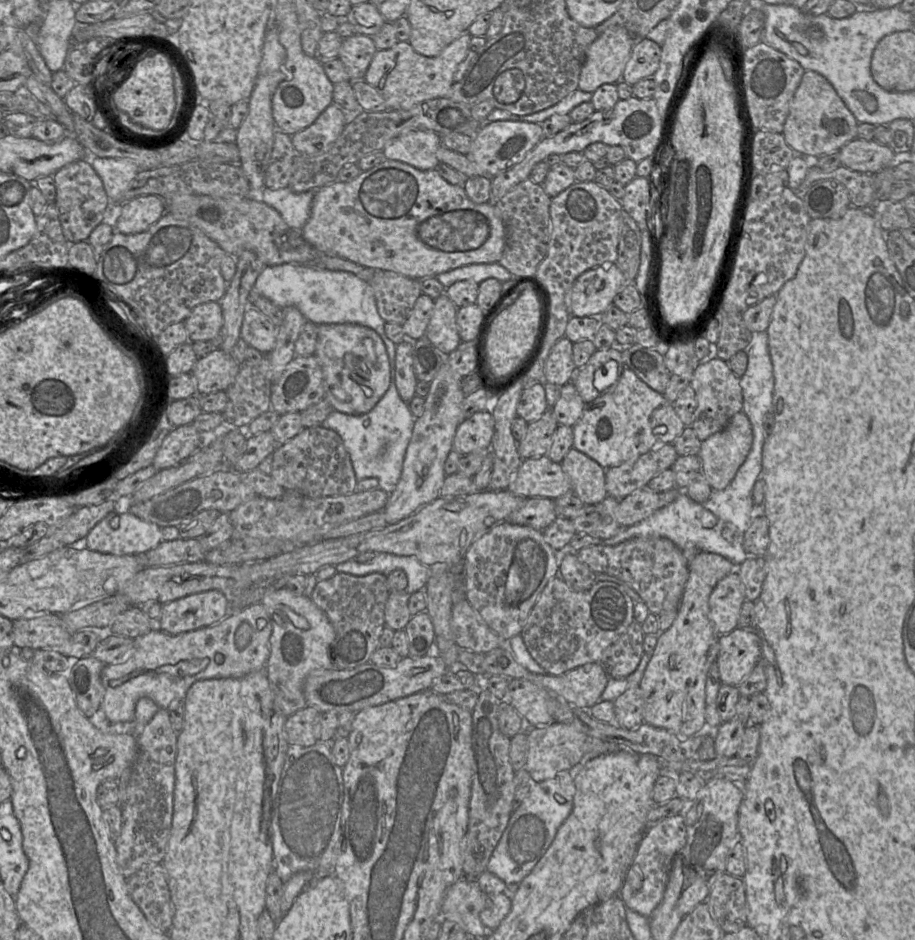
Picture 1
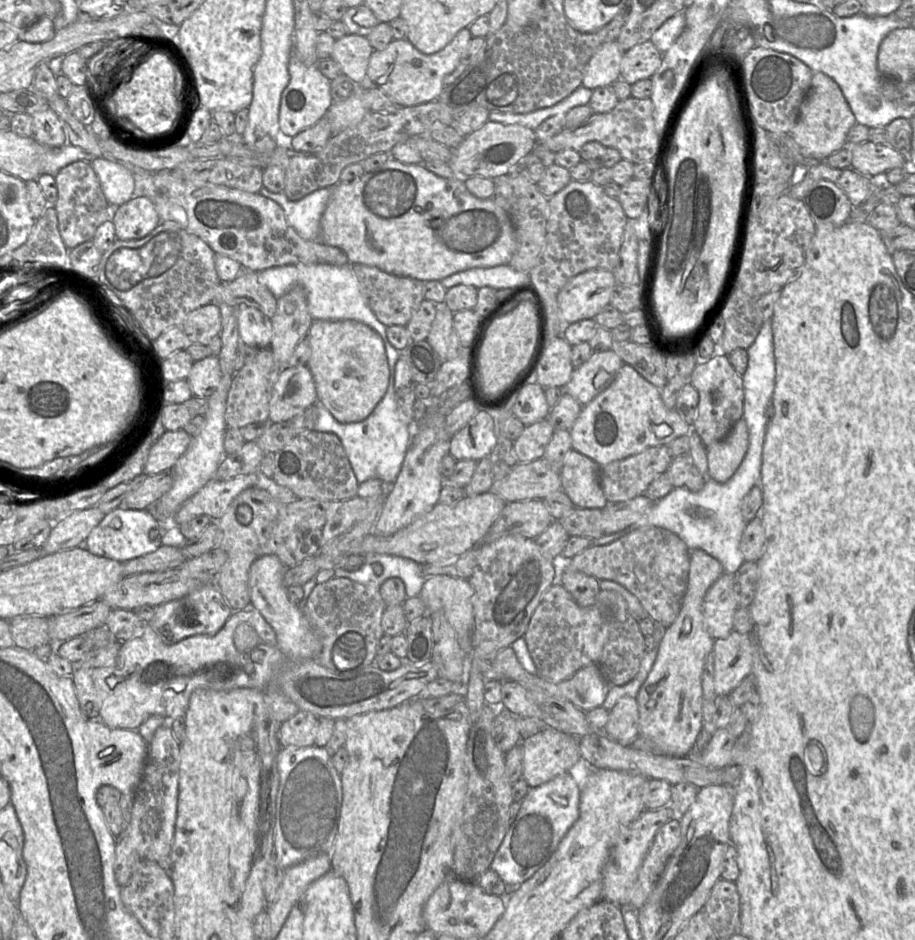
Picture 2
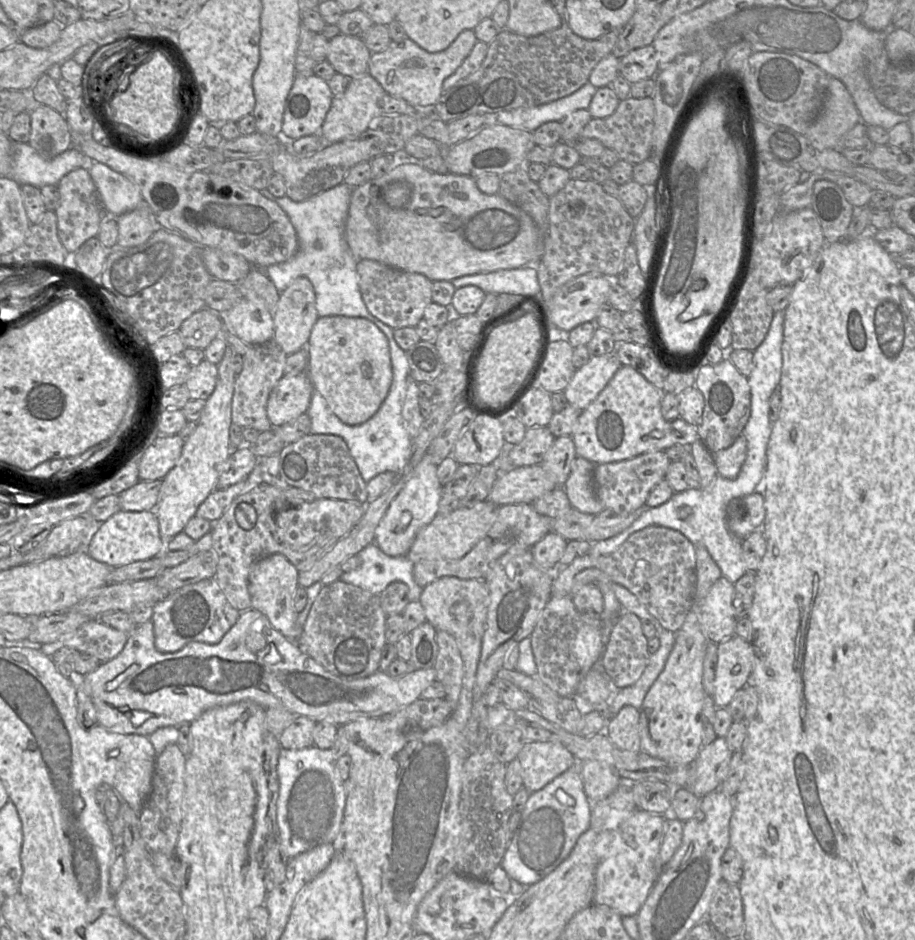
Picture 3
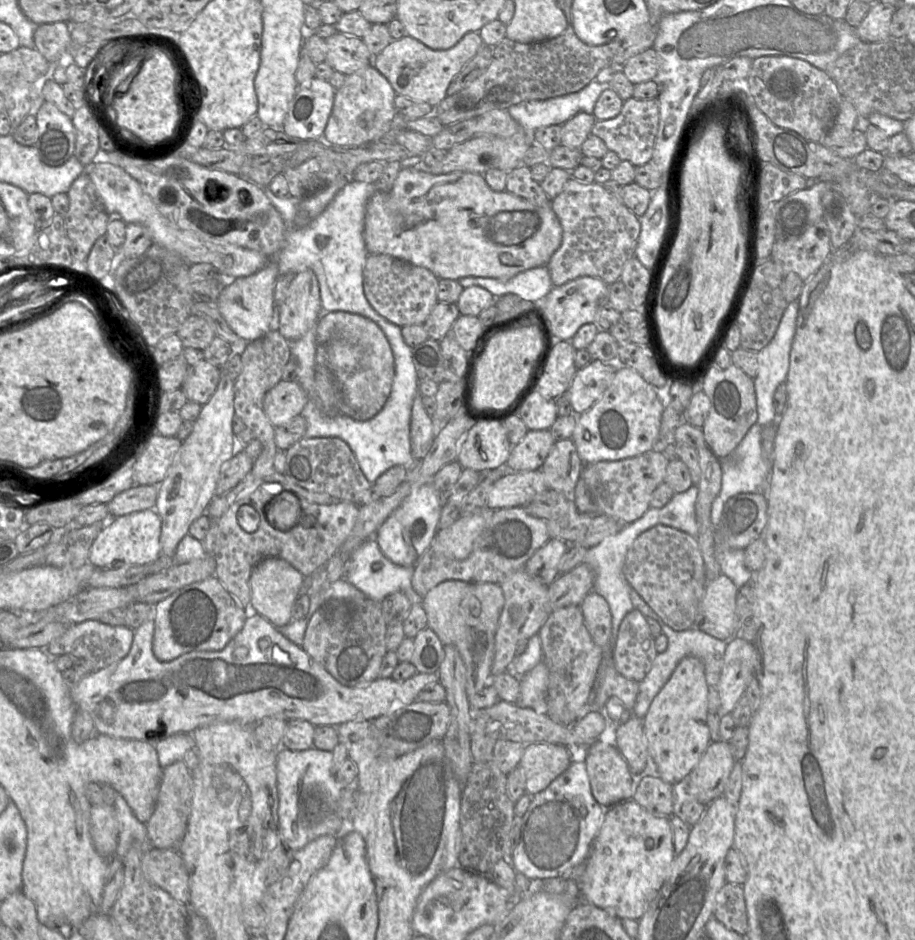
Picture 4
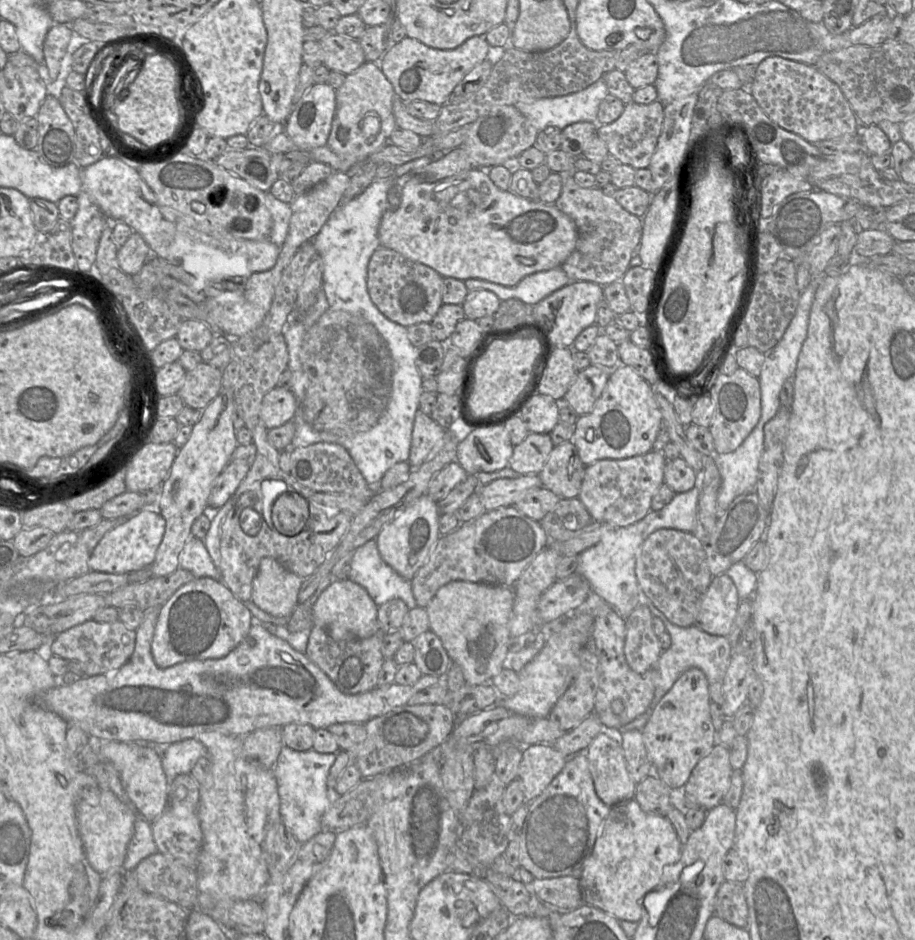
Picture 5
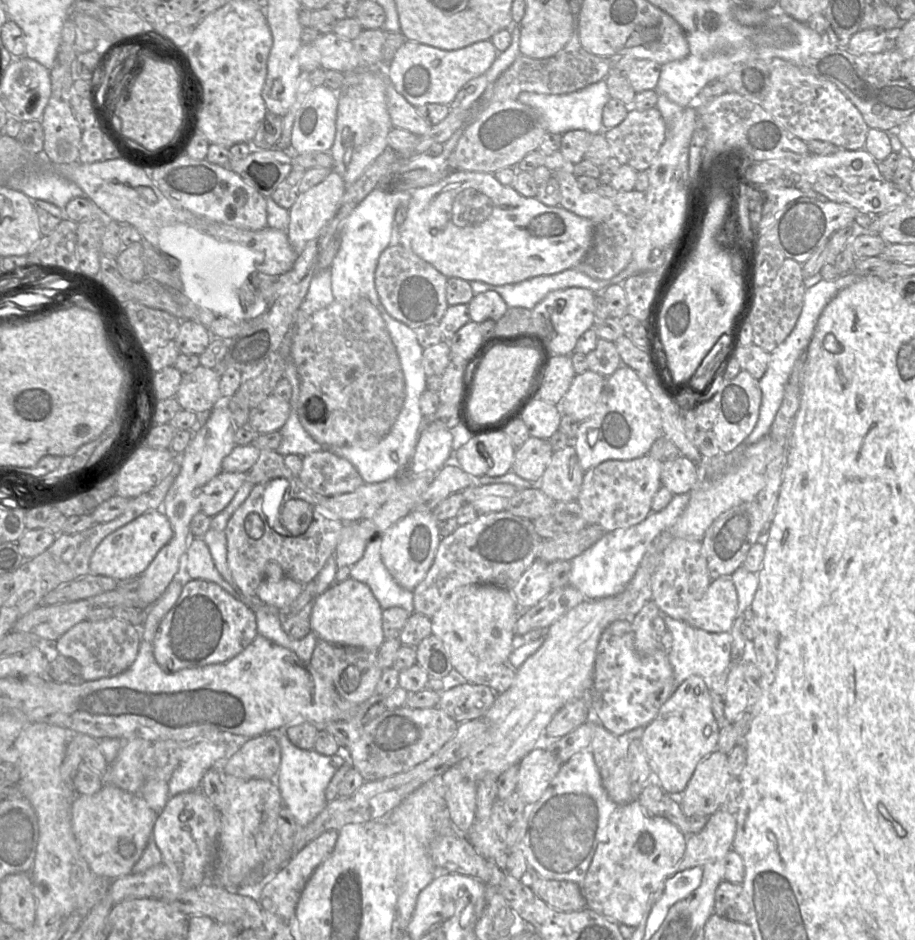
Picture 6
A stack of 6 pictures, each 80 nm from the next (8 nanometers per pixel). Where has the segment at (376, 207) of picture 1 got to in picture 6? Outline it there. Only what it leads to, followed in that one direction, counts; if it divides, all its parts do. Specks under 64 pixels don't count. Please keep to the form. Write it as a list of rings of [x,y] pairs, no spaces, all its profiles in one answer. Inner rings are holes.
[[[451,171],[436,184],[411,192],[407,218],[400,227],[400,244],[433,265],[447,278],[480,281],[501,286],[556,274],[575,268],[589,251],[593,223],[561,206],[547,206],[536,197],[519,194],[512,186],[502,185],[491,173]]]

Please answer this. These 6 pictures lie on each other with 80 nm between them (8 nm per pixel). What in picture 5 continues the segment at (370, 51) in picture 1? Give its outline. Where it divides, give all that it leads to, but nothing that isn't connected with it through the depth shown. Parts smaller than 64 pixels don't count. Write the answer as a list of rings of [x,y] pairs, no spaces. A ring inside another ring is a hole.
[[[331,32],[320,43],[325,52],[324,65],[330,71],[348,75],[356,71],[365,62],[365,54],[359,39],[349,38]]]

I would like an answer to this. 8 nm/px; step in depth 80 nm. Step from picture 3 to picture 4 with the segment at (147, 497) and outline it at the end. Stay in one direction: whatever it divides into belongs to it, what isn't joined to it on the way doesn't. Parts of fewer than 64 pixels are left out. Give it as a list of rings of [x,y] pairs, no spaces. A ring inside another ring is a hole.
[[[133,485],[116,495],[108,504],[110,517],[119,517],[133,512],[155,509],[157,485]]]

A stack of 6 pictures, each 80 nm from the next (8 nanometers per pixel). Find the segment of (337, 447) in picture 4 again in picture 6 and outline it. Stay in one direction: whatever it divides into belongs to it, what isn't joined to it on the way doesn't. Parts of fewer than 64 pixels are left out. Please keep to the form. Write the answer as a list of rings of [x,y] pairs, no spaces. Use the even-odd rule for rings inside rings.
[[[328,451],[304,456],[298,477],[307,487],[324,496],[351,493],[365,483],[348,460]]]

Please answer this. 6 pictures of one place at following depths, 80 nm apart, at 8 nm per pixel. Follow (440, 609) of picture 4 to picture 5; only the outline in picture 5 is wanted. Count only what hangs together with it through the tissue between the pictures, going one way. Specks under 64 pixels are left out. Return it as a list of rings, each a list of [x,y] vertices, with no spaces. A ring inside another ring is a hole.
[[[451,581],[437,591],[425,608],[429,616],[430,630],[440,638],[451,661],[461,668],[466,684],[471,686],[483,684],[490,686],[491,680],[503,668],[509,667],[509,652],[512,645],[509,622],[514,599],[515,592],[512,587]]]

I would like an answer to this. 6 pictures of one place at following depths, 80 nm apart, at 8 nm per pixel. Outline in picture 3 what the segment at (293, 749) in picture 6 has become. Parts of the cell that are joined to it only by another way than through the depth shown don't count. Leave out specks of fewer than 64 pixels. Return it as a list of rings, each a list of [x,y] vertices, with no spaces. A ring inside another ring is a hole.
[[[314,745],[300,750],[281,748],[277,775],[279,779],[279,795],[277,799],[277,826],[279,847],[285,857],[291,859],[318,845],[333,843],[343,820],[346,804],[345,782],[339,777],[330,749],[322,750]]]

